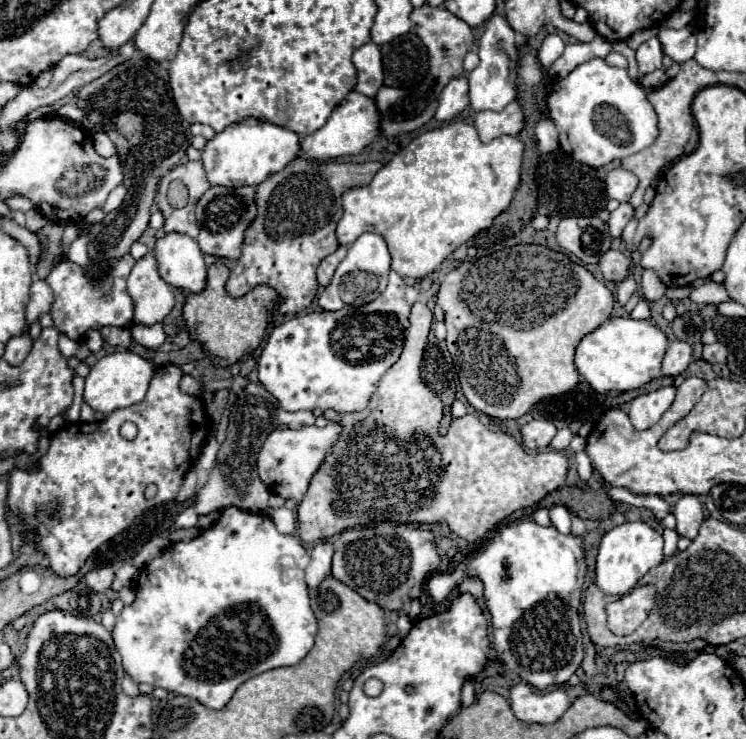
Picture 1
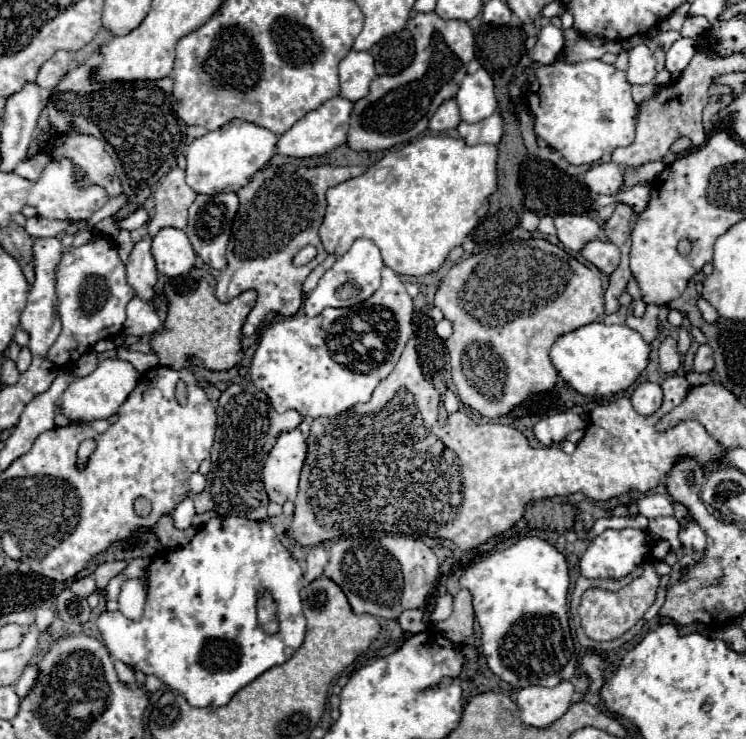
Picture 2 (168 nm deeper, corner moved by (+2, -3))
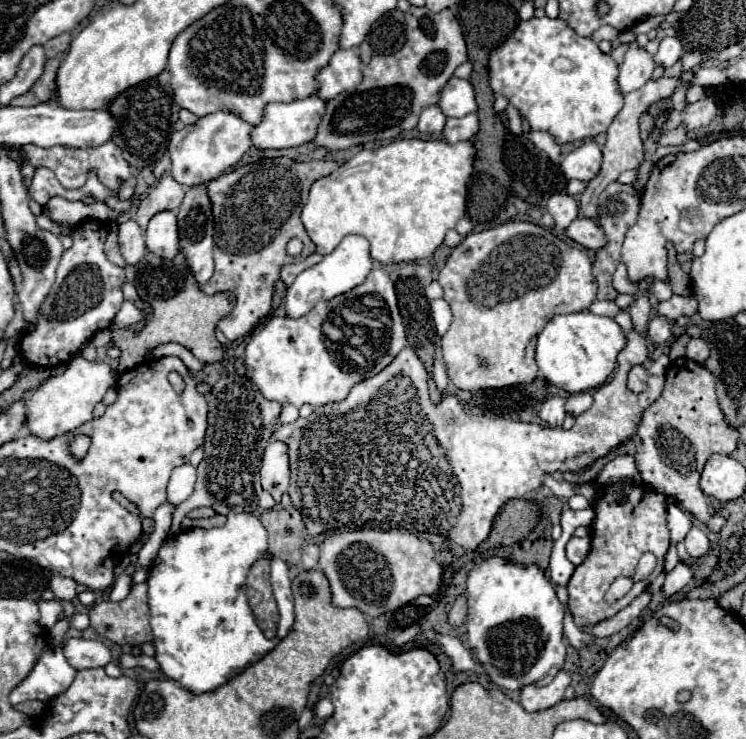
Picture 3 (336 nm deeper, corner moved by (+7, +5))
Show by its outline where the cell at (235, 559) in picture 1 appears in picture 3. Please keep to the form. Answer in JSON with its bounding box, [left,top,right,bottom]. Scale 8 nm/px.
[148,514,294,694]

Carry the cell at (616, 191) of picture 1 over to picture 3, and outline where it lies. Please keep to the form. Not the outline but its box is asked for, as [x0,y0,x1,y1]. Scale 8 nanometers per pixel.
[560,140,602,182]

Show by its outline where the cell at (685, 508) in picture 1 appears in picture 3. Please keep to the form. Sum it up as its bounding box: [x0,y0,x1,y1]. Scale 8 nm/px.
[684,526,710,558]

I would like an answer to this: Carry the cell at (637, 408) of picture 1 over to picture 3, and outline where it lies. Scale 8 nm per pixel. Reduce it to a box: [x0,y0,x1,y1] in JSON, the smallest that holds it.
[628,366,650,394]

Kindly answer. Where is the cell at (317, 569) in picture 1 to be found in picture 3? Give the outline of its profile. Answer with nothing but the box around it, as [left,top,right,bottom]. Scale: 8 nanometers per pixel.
[302,544,320,570]

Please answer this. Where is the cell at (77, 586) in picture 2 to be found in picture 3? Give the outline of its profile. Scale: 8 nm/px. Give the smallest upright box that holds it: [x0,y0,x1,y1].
[50,576,76,600]

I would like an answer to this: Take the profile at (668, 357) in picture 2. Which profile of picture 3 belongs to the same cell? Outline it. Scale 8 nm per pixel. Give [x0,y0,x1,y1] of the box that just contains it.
[648,316,672,344]

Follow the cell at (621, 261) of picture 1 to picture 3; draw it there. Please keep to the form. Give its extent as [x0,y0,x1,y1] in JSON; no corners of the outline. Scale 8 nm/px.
[566,218,606,250]

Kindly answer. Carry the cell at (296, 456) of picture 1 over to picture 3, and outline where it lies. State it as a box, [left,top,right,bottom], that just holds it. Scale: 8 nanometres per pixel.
[260,440,290,502]

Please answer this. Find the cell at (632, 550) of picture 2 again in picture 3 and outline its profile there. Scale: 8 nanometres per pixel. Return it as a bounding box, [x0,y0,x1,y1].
[566,536,592,566]

